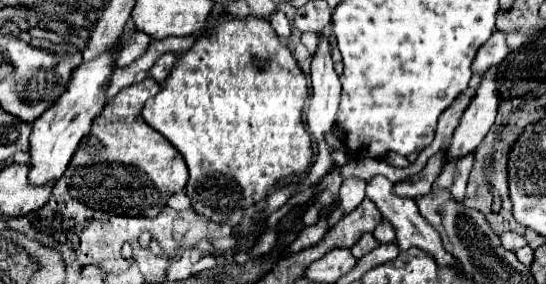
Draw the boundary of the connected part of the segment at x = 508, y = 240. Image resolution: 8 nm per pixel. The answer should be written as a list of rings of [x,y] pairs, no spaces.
[[[513,231],[503,233],[503,235],[501,235],[501,241],[503,241],[503,249],[513,251],[513,253],[515,253],[517,249],[521,249],[521,247],[525,247],[525,245],[527,245],[527,241],[523,239],[523,235],[513,233]]]

